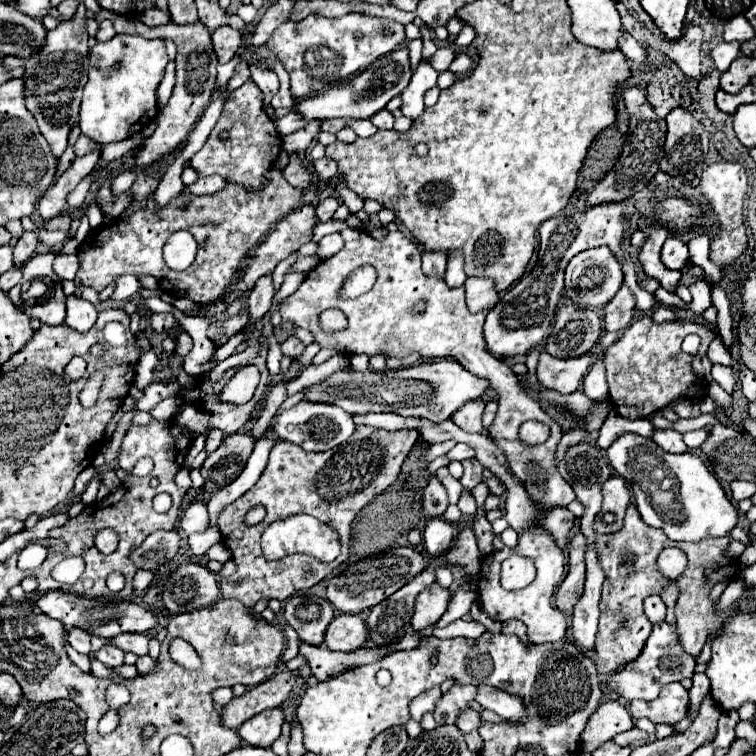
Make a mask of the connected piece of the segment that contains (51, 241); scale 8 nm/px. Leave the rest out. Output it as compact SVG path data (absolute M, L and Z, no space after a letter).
M42 228L42 230L38 230L38 232L40 232L40 238L42 238L42 242L44 242L46 246L56 246L56 244L62 244L64 240L70 238L69 233L64 231L50 231Z

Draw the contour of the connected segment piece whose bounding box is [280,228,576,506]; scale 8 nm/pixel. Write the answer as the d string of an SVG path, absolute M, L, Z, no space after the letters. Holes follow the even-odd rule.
M346 228L340 232L344 238L344 248L322 260L312 272L306 274L300 288L282 300L280 314L286 320L296 322L302 328L308 328L314 334L314 342L320 348L334 348L340 354L366 354L376 356L382 354L384 358L406 358L410 354L420 354L424 358L456 358L464 368L474 372L476 376L488 378L490 388L498 392L498 412L488 428L488 436L496 440L496 444L506 452L510 460L510 468L522 480L530 498L534 498L540 506L566 506L570 504L576 494L572 486L560 476L554 462L556 444L562 438L560 426L540 408L538 400L534 400L526 390L518 384L516 374L508 368L508 364L486 350L482 326L484 326L484 312L470 314L464 302L464 288L450 290L442 278L424 276L420 270L422 250L420 246L404 236L402 232L390 232L382 240L372 238L366 230L352 230ZM360 266L372 266L378 274L376 284L364 296L354 300L344 300L340 290L346 278ZM424 302L424 312L414 314L414 306ZM326 308L338 308L348 318L348 328L336 334L324 334L318 328L318 314ZM526 420L538 420L550 426L550 438L542 446L528 446L518 438L518 428Z

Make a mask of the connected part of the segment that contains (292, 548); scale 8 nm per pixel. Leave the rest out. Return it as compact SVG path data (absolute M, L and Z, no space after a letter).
M296 514L296 516L288 516L284 520L276 520L262 534L262 554L268 562L280 560L280 558L296 554L296 552L304 552L323 562L331 562L340 554L340 548L338 534L327 524L312 516L306 516L306 514Z

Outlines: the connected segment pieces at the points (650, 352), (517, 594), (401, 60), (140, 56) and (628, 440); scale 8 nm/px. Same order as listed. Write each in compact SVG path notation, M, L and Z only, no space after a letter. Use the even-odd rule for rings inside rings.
M650 316L638 318L628 330L604 352L604 366L606 378L610 386L610 400L614 410L624 418L648 418L656 410L662 410L676 398L688 396L696 402L704 400L706 396L706 382L694 372L692 360L694 356L684 354L680 344L686 334L698 334L702 338L698 354L706 354L710 342L716 338L714 330L706 324L698 322L656 322Z
M528 528L524 534L518 536L516 548L496 550L488 558L482 560L480 582L478 582L478 600L482 602L482 608L486 610L486 614L496 622L504 622L510 618L522 620L528 626L528 640L532 644L558 642L566 636L566 628L568 628L566 616L554 606L554 592L556 592L556 586L562 582L562 574L564 574L564 552L558 550L558 546L550 540L550 536L544 530ZM510 554L520 554L520 556L532 558L532 562L538 570L534 582L522 590L504 590L500 586L500 564Z
M402 46L382 58L378 58L368 70L364 70L360 76L352 78L350 82L346 82L344 86L336 86L330 88L328 92L314 96L314 98L306 98L306 100L298 100L296 110L304 116L304 120L328 120L328 118L370 118L372 114L376 114L378 110L382 110L394 96L398 96L410 82L412 70L410 70L410 60L408 60L408 48Z
M116 34L108 42L98 42L90 50L88 82L84 86L84 96L80 104L82 134L100 144L108 144L142 132L158 116L156 88L164 78L166 64L168 54L162 40ZM116 62L122 66L118 70L112 70Z
M632 432L618 436L606 454L614 472L630 484L642 520L664 530L670 540L696 542L708 536L726 536L736 526L738 510L698 454L670 454L654 440Z

